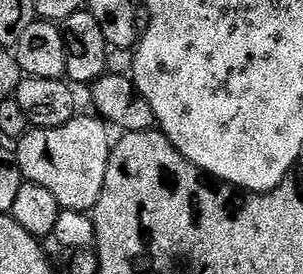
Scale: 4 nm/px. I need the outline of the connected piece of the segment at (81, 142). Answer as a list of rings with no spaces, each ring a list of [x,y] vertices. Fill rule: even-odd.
[[[76,116],[48,130],[28,129],[17,142],[17,157],[24,179],[53,192],[65,210],[94,211],[105,184],[105,168],[109,164],[113,138],[107,135],[109,127],[102,118],[90,117]]]

